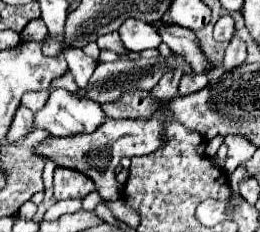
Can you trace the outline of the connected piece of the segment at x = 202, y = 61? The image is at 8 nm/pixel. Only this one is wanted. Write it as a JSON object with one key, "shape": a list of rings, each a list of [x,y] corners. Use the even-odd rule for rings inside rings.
{"shape":[[[158,20],[154,24],[154,28],[162,36],[162,42],[168,44],[168,48],[174,54],[182,54],[186,58],[186,62],[194,68],[196,74],[204,72],[204,68],[206,68],[206,56],[200,52],[200,42],[194,36],[194,32],[188,30],[188,28],[180,28],[178,24],[168,24],[168,28],[160,28],[162,22],[164,20]]]}

